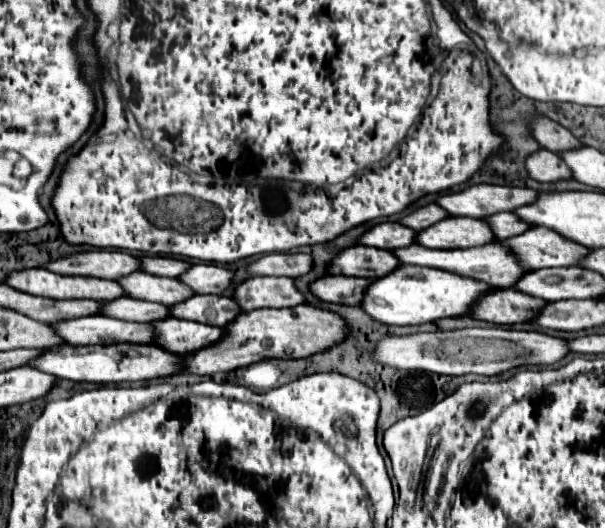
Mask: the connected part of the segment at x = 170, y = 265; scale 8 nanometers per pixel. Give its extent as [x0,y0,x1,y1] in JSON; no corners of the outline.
[140,256,190,278]

